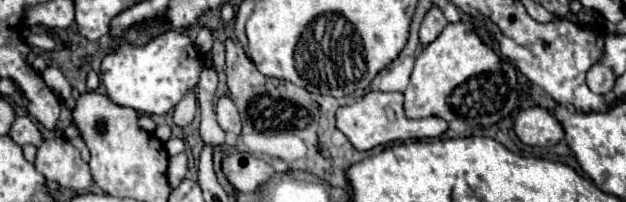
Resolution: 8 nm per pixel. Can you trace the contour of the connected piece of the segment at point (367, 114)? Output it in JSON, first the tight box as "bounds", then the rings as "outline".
{"bounds":[335,92,447,152],"outline":[[[367,92],[355,104],[343,106],[335,114],[337,128],[349,138],[349,142],[359,150],[367,152],[375,146],[397,142],[397,140],[423,140],[423,138],[437,138],[447,130],[447,122],[435,116],[409,120],[403,114],[403,94],[401,92]]]}

